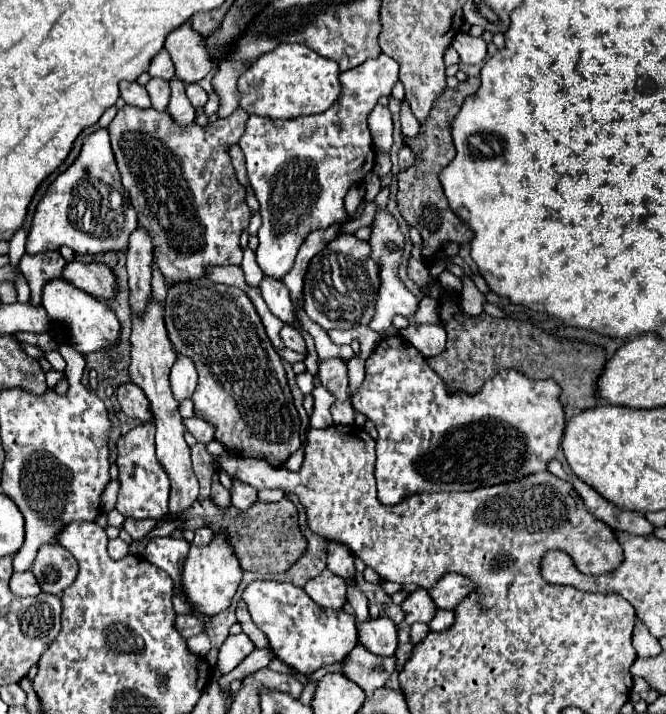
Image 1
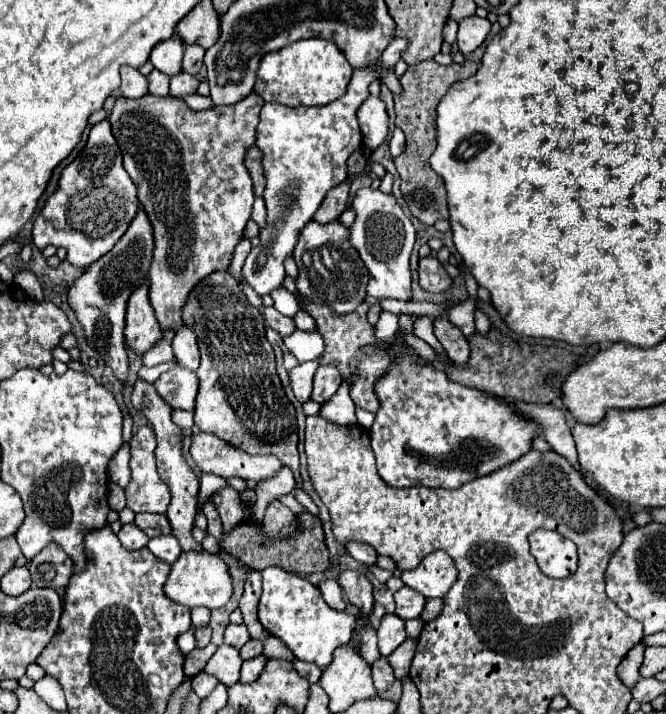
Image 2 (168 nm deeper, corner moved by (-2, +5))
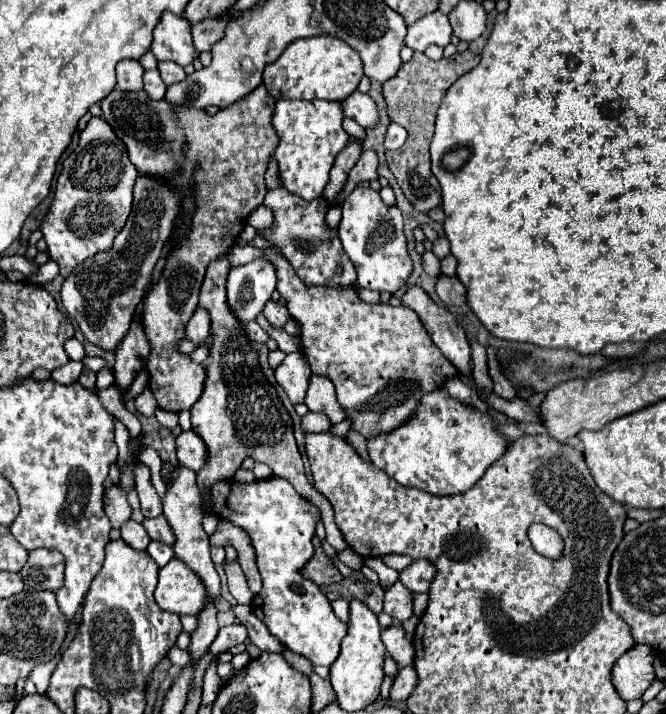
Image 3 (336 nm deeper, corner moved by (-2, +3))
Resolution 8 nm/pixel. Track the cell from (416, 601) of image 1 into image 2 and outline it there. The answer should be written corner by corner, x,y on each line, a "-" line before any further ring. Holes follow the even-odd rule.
403,586
397,594
395,594
395,604
397,604
397,610
395,614
403,620
409,620
409,618
419,618
423,608
425,608
425,596
421,596
419,592
413,592
413,588
409,586

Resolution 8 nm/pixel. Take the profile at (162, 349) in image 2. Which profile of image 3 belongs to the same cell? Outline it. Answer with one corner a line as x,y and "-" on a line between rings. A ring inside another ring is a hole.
146,386
145,390
135,398
135,405
137,412
140,414
145,416
154,415
158,406
149,386

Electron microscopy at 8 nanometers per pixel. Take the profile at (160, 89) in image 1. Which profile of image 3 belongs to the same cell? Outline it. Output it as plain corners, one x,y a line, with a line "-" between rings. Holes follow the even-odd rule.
145,70
145,74
143,74
143,90
149,94
151,100
161,100
165,96
167,86
163,84
161,76
155,70

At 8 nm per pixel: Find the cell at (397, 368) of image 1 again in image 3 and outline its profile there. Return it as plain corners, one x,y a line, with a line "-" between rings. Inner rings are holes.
439,388
421,398
415,416
403,426
369,440
367,450
373,464
399,484
443,496
473,488
487,468
503,456
507,444
509,440
495,430
489,412
463,406
445,388

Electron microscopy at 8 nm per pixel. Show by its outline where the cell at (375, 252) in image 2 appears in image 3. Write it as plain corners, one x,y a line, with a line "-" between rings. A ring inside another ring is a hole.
357,186
341,206
343,218
337,226
345,252
349,254
355,270
357,284
377,292
397,292
405,286
411,274
411,258
407,254
403,236
403,218
397,206
387,206
379,194
367,186

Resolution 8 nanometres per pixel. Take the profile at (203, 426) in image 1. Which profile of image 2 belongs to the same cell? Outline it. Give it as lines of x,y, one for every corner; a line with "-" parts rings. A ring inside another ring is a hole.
175,410
173,412
173,422
179,428
193,428
193,412
185,412
185,410

